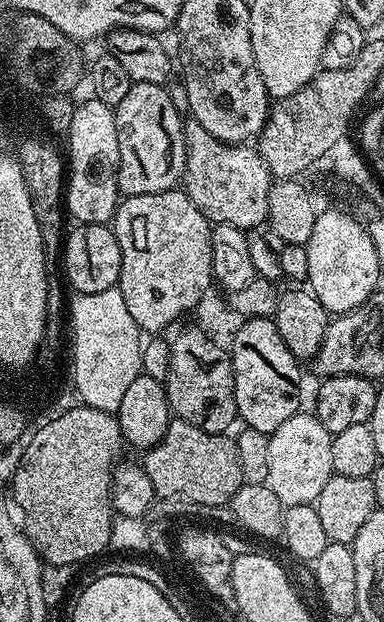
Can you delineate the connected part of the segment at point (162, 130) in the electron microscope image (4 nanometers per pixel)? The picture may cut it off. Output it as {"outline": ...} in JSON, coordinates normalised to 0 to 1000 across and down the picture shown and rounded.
{"outline":[[[346,132],[333,146],[333,153],[323,153],[323,159],[313,159],[313,166],[294,170],[297,190],[302,191],[302,204],[307,206],[307,228],[313,230],[313,256],[307,257],[307,309],[320,318],[352,317],[354,314],[385,314],[398,310],[417,314],[432,304],[456,302],[474,289],[474,277],[484,267],[484,211],[479,206],[479,188],[458,178],[448,169],[448,159],[440,158],[435,145],[424,138],[406,133],[365,133]]]}

